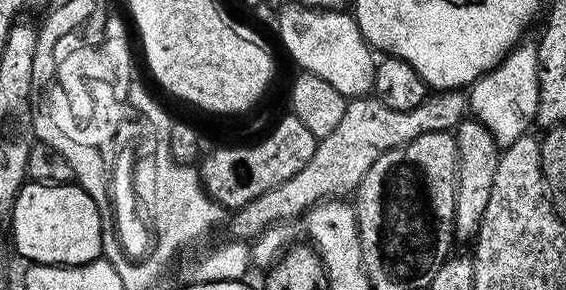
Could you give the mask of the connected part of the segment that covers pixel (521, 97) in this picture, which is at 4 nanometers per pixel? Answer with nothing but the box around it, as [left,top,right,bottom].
[468,43,538,147]

